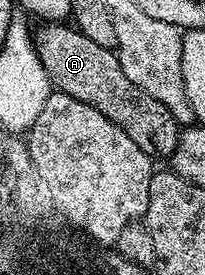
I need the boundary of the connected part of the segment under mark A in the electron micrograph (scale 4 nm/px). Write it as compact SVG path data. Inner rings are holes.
M44 24L41 27L34 34L37 56L45 66L51 85L59 93L74 96L82 100L82 104L90 104L90 108L98 108L98 112L118 124L118 128L122 128L126 136L142 148L142 152L150 156L171 156L175 152L178 135L175 116L166 104L162 104L162 100L154 100L150 92L142 92L142 88L138 88L138 84L122 72L115 49L94 44L90 36L72 24Z

